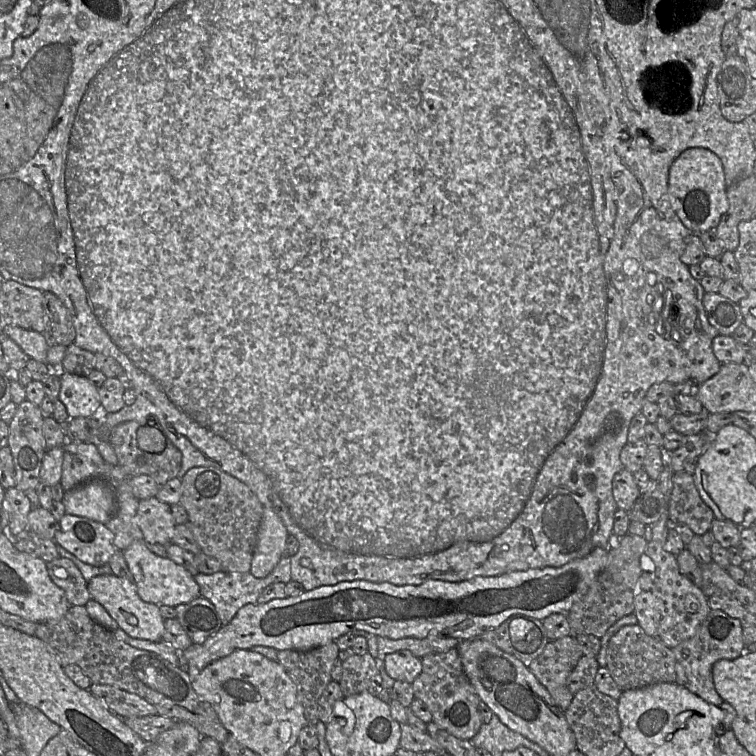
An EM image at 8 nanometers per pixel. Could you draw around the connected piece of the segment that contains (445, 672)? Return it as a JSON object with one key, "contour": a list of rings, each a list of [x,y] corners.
{"contour":[[[453,648],[443,653],[428,654],[421,658],[421,662],[421,673],[411,683],[415,698],[427,706],[434,723],[459,739],[470,740],[483,724],[480,698],[465,674],[458,650]]]}

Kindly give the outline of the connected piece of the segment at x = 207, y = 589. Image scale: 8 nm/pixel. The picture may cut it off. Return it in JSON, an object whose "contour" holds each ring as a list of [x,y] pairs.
{"contour":[[[283,556],[271,573],[264,578],[254,577],[250,572],[220,571],[210,575],[198,573],[194,575],[194,579],[199,585],[200,595],[215,606],[222,625],[226,625],[244,605],[258,603],[258,597],[265,587],[274,582],[286,584],[292,580],[291,558]]]}

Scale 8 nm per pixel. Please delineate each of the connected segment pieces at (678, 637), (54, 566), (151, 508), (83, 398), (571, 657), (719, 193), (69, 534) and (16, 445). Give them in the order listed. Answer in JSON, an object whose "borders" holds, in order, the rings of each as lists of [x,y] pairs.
{"borders":[[[[667,464],[658,478],[660,489],[667,499],[667,513],[651,524],[652,538],[640,557],[641,575],[636,584],[634,614],[637,624],[646,634],[673,649],[692,637],[711,611],[702,590],[681,574],[676,556],[665,549],[668,529],[672,526],[668,516],[668,502],[673,489],[674,472]]],[[[58,557],[46,562],[51,580],[59,586],[67,597],[71,606],[86,606],[91,599],[87,588],[87,581],[77,566],[65,557]]],[[[156,497],[139,500],[135,522],[141,529],[144,541],[168,545],[177,525],[170,505]]],[[[63,370],[52,371],[60,378],[59,400],[64,404],[70,418],[97,419],[101,416],[98,388],[87,377]]],[[[568,635],[556,640],[550,640],[543,652],[528,666],[537,680],[547,689],[555,703],[562,711],[570,705],[574,695],[569,691],[567,679],[583,655],[574,635]]],[[[706,148],[686,149],[672,162],[668,192],[673,210],[693,233],[714,230],[729,208],[723,164],[715,153]]],[[[67,513],[59,521],[54,541],[82,562],[95,567],[108,564],[117,551],[114,534],[104,524]]],[[[28,400],[18,404],[9,425],[8,447],[14,461],[16,488],[36,489],[40,470],[48,450],[43,436],[43,416],[39,406]]]]}

